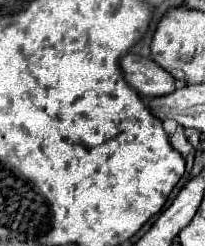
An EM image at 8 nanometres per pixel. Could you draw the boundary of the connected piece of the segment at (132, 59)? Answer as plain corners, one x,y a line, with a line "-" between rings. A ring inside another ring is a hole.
127,53
121,59
121,69
125,79
141,97
161,97
175,91
175,79
163,71
153,59
145,59
133,53

